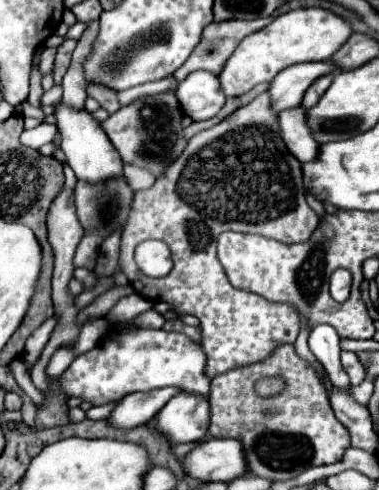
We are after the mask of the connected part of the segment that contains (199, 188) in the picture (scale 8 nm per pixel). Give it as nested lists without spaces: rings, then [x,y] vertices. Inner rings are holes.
[[[261,93],[257,99],[253,99],[249,105],[237,109],[235,113],[231,113],[229,117],[225,117],[219,125],[213,125],[201,133],[197,133],[195,137],[189,139],[187,147],[183,149],[183,153],[167,167],[167,171],[163,171],[163,177],[157,177],[155,185],[151,189],[145,189],[145,191],[137,191],[135,193],[135,201],[131,203],[131,213],[129,213],[129,221],[123,229],[123,235],[121,235],[121,255],[119,255],[119,263],[127,275],[127,279],[131,281],[131,287],[145,299],[149,301],[165,301],[165,303],[171,303],[175,313],[177,315],[195,315],[199,321],[201,321],[201,333],[203,333],[203,339],[201,339],[201,347],[207,355],[207,375],[209,377],[215,377],[219,373],[225,373],[233,367],[239,367],[239,365],[249,365],[253,361],[261,361],[265,359],[277,345],[283,345],[283,343],[295,343],[297,335],[299,335],[299,315],[295,313],[295,309],[291,305],[279,305],[279,303],[269,303],[265,297],[257,295],[257,293],[251,293],[251,291],[239,291],[235,289],[219,259],[217,259],[217,251],[215,251],[215,241],[217,241],[217,235],[223,233],[223,231],[243,231],[243,233],[259,233],[263,237],[271,237],[271,239],[277,239],[281,243],[303,243],[303,241],[309,241],[311,239],[311,233],[317,229],[319,225],[319,217],[315,215],[315,211],[307,205],[305,201],[305,187],[303,187],[303,181],[301,181],[301,163],[285,149],[285,143],[281,141],[281,135],[279,135],[279,125],[277,125],[277,113],[271,111],[271,103],[269,103],[269,93]],[[147,239],[159,239],[159,241],[165,241],[171,249],[171,255],[173,255],[173,269],[167,277],[161,277],[161,279],[151,279],[147,275],[143,275],[133,259],[133,251],[135,247],[141,243],[141,241],[147,241]]]

